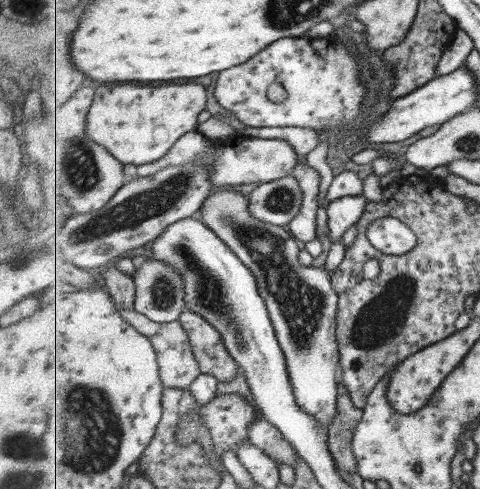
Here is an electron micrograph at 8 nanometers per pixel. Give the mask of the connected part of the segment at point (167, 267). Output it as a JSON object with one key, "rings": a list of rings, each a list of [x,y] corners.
{"rings":[[[146,259],[134,277],[136,282],[136,301],[134,309],[157,324],[172,323],[188,310],[185,285],[180,272],[164,260]]]}

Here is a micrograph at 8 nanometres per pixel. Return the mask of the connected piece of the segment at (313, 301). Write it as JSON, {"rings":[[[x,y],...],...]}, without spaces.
{"rings":[[[221,190],[210,196],[197,216],[204,221],[248,265],[259,281],[260,295],[268,305],[269,316],[272,318],[280,347],[284,349],[288,360],[289,376],[291,377],[297,402],[312,415],[316,416],[318,425],[325,427],[326,432],[335,423],[339,412],[339,386],[337,383],[337,364],[340,364],[340,344],[338,343],[337,314],[340,296],[332,283],[333,273],[323,266],[311,267],[300,263],[300,251],[293,234],[281,226],[260,221],[249,212],[249,198],[242,192]]]}

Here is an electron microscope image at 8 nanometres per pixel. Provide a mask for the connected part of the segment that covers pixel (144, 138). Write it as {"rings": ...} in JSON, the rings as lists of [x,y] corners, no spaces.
{"rings":[[[105,84],[96,88],[96,95],[87,115],[88,135],[109,149],[123,164],[142,164],[159,160],[187,132],[198,127],[200,114],[207,108],[207,90],[203,84],[173,84],[173,86],[141,86],[141,84]]]}

